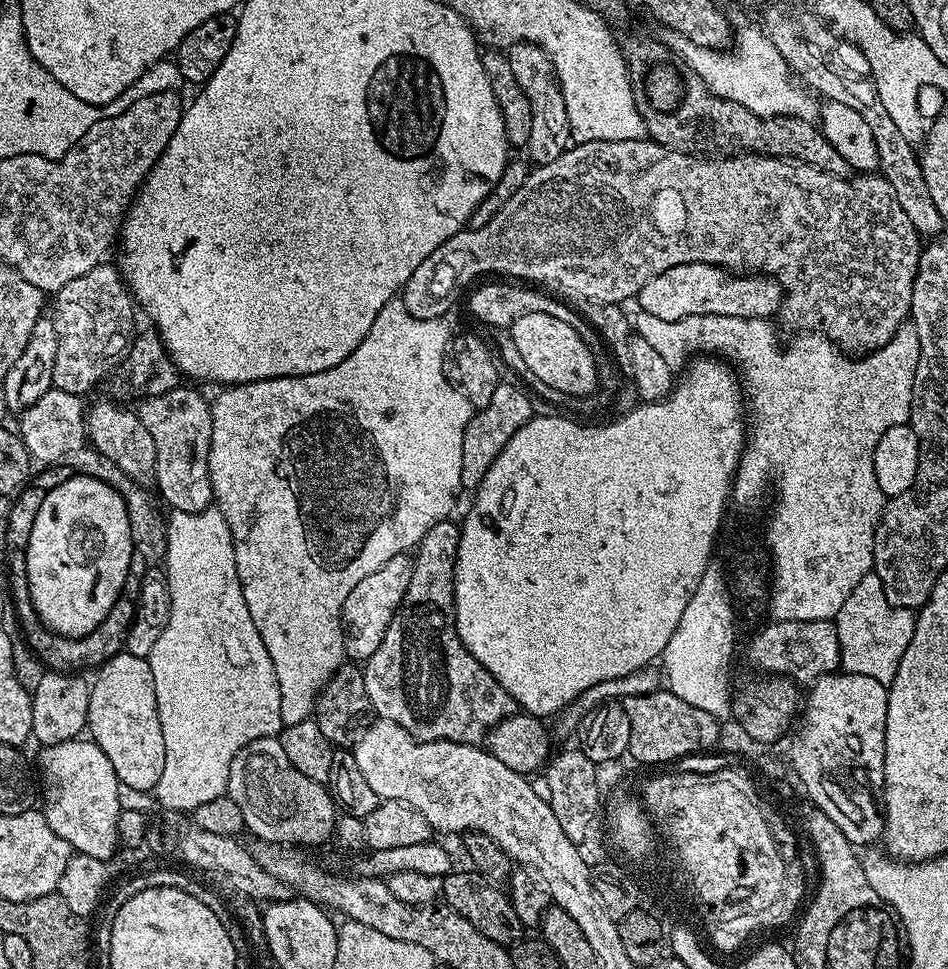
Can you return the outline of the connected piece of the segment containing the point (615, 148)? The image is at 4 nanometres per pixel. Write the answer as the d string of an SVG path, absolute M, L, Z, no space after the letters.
M651 138L626 142L573 143L561 156L554 158L554 162L533 167L525 184L501 206L486 226L467 227L463 232L454 234L454 238L442 242L442 246L438 246L438 250L434 250L434 254L430 254L430 258L426 258L426 262L422 262L418 270L414 270L414 274L410 274L402 299L406 310L410 310L414 318L438 320L447 317L446 314L451 310L452 303L460 291L463 293L473 282L487 277L484 276L487 272L501 272L504 275L501 277L515 278L520 282L531 282L533 285L547 286L549 289L557 288L560 292L569 292L572 298L623 305L624 300L630 299L631 296L632 299L639 297L642 286L646 286L650 278L658 278L662 270L670 270L670 266L686 262L706 262L719 264L729 270L755 270L765 276L773 276L784 291L782 316L784 314L790 323L797 324L797 329L823 332L833 344L839 344L845 352L860 354L865 350L886 346L886 342L892 340L901 324L909 319L921 251L920 233L910 222L910 218L906 218L902 206L898 206L898 198L894 198L890 182L886 182L886 178L879 174L856 174L850 180L843 180L834 178L834 174L818 170L813 164L782 160L778 156L732 154L727 158L697 158L691 152L672 152L664 144L658 144Z

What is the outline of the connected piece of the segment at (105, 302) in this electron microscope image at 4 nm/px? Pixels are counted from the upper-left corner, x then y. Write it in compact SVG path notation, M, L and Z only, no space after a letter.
M111 262L94 266L94 270L86 270L82 278L66 282L66 286L55 293L54 300L58 354L54 354L52 386L53 389L83 397L84 392L90 391L107 372L115 368L117 371L138 328L137 309L117 265Z

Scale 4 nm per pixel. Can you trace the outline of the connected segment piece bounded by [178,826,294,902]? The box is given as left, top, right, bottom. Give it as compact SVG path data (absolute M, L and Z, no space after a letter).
M192 826L179 837L178 841L180 841L180 856L190 867L197 868L200 872L213 872L214 875L229 880L237 893L248 896L255 902L293 899L293 888L286 882L274 878L274 874L270 874L265 868L258 866L251 851L247 847L244 849L237 837L210 834L207 830Z

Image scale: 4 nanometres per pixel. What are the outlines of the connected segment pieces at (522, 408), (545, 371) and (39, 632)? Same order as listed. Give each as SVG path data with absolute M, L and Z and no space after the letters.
M502 382L494 390L490 402L486 402L486 406L479 409L470 418L470 422L466 426L466 434L462 438L461 489L475 490L482 482L482 478L486 478L486 470L490 470L490 466L494 466L494 458L498 458L498 454L506 446L506 442L510 442L510 438L514 434L518 434L518 430L522 430L522 426L526 426L526 422L532 420L533 397L528 392L527 394L516 384Z
M522 314L522 318L514 318L512 323L512 344L520 355L519 363L526 366L533 381L546 383L564 394L590 396L600 383L598 358L572 323L571 319L563 320L554 314Z
M23 548L11 549L12 557L8 560L8 588L14 609L17 611L20 629L23 632L24 640L36 652L39 660L43 661L49 669L64 670L68 664L88 664L92 670L99 669L110 658L114 658L119 652L125 651L124 643L128 637L128 631L132 625L132 619L129 616L112 616L106 614L106 618L90 634L69 638L59 636L44 626L36 615L34 602L30 599L30 590L28 589L28 575L26 574L26 554Z

